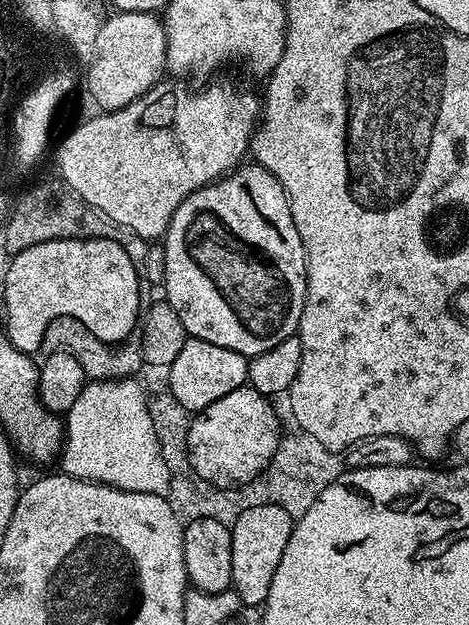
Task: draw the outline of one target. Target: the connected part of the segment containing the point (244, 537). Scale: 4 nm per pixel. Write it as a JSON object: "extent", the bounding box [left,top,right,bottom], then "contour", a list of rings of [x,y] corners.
{"extent":[231,504,293,608],"contour":[[[261,504],[251,507],[237,517],[231,526],[231,543],[233,544],[233,576],[231,589],[245,604],[256,608],[262,607],[269,596],[269,584],[273,584],[273,572],[281,564],[281,555],[285,544],[289,544],[293,519],[284,508],[273,504]]]}

